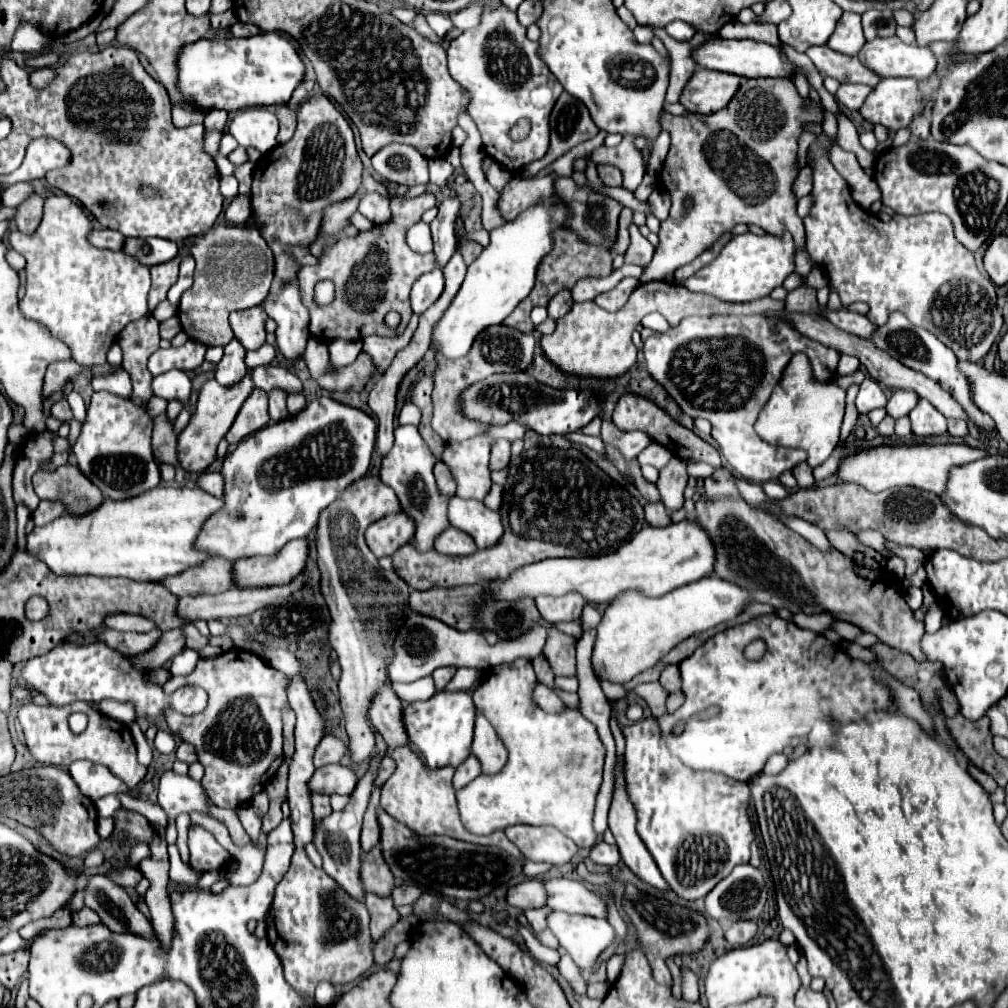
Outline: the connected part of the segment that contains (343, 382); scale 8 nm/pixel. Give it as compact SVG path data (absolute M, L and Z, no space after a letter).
M309 338L303 360L307 362L307 368L311 376L317 380L317 384L329 392L333 390L361 392L363 388L367 388L369 380L377 372L371 356L365 352L361 352L353 364L343 368L333 368L327 358L327 344L315 338Z

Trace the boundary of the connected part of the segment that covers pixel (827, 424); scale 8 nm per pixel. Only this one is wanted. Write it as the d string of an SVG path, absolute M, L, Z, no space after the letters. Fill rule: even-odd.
M795 354L791 364L783 370L779 384L773 388L771 398L759 412L755 432L773 446L801 448L807 452L807 464L814 469L823 464L839 442L841 422L845 414L845 390L835 382L819 384L811 376L811 362L803 354Z

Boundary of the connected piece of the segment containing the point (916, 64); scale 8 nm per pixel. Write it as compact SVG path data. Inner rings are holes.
M897 36L865 42L865 46L859 50L859 60L881 78L923 80L937 68L935 54L929 48L905 44Z

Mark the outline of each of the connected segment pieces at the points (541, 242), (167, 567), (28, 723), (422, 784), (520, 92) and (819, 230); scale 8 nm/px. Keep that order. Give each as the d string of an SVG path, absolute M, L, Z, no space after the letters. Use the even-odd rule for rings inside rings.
M553 196L541 200L537 206L531 206L517 220L495 228L491 232L489 246L483 248L481 256L467 266L467 276L457 296L453 298L447 312L443 312L443 316L437 320L429 348L447 360L457 360L467 356L479 332L501 324L517 308L517 304L529 296L535 284L535 270L541 258L551 250L551 232L561 228L565 224L565 218L567 208L557 196Z
M159 486L159 488L153 488L151 492L143 494L143 496L133 496L131 500L123 500L123 502L115 502L115 500L103 500L103 504L95 510L95 512L89 512L87 516L61 516L57 520L53 520L51 524L47 526L35 526L33 532L27 536L27 552L31 552L33 556L37 556L41 562L45 562L49 566L51 572L55 574L63 574L63 576L83 576L83 574L93 574L93 576L123 576L123 578L131 578L131 580L137 580L137 582L157 582L161 580L163 576L175 576L179 572L183 572L185 568L189 566L195 566L199 562L203 562L205 558L209 558L205 552L199 552L193 548L193 542L195 542L195 536L199 534L201 530L201 524L213 514L217 512L219 508L223 506L223 500L221 498L215 498L207 492L201 492L199 488L173 488L173 486Z
M75 702L67 708L57 706L37 706L37 704L25 704L19 710L19 722L25 732L25 744L29 752L39 760L41 764L61 766L69 768L75 760L91 760L95 764L107 766L115 776L119 776L129 788L135 788L147 774L147 768L137 762L137 750L135 742L131 738L131 732L125 724L93 710L89 704ZM73 712L85 712L89 716L89 724L81 734L73 734L69 730L67 718Z
M397 748L393 752L387 752L387 756L391 756L397 762L397 770L383 786L381 808L389 816L393 816L397 822L403 822L419 836L429 836L429 834L439 836L441 834L441 836L451 836L455 840L463 840L463 842L471 842L471 844L493 844L493 846L503 848L507 854L511 854L515 858L523 858L521 852L517 850L517 846L511 840L507 840L505 832L493 832L489 836L475 836L463 828L463 824L459 820L459 812L457 812L455 790L451 786L451 780L455 774L453 766L443 766L443 768L431 770L409 748Z
M493 2L485 8L479 26L465 30L449 44L447 58L451 78L473 94L467 112L479 128L485 152L511 172L543 158L549 148L549 114L563 86L539 60L537 42L527 40L517 14L503 2ZM519 118L531 120L531 132L525 140L515 142L509 138L509 130Z
M819 134L817 142L811 146L811 154L815 204L809 216L803 218L807 252L817 266L823 270L827 268L829 284L837 290L843 306L865 302L869 306L867 318L877 326L883 326L891 312L903 312L915 326L927 328L945 346L949 346L959 360L981 364L983 356L991 350L999 336L1003 322L993 322L993 314L989 314L997 302L993 282L977 270L973 254L957 242L951 220L939 212L929 212L917 216L895 216L889 222L883 222L853 200L849 184L829 160L829 138L825 134Z

